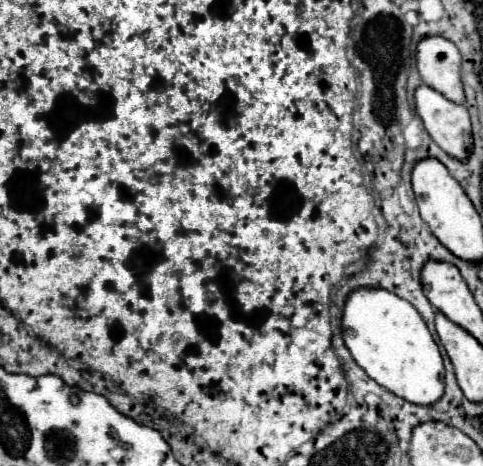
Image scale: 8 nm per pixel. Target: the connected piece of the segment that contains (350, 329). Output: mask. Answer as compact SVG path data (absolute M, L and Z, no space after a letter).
M356 289L348 295L342 337L354 361L384 389L416 403L432 405L444 395L444 363L420 313L386 289Z

